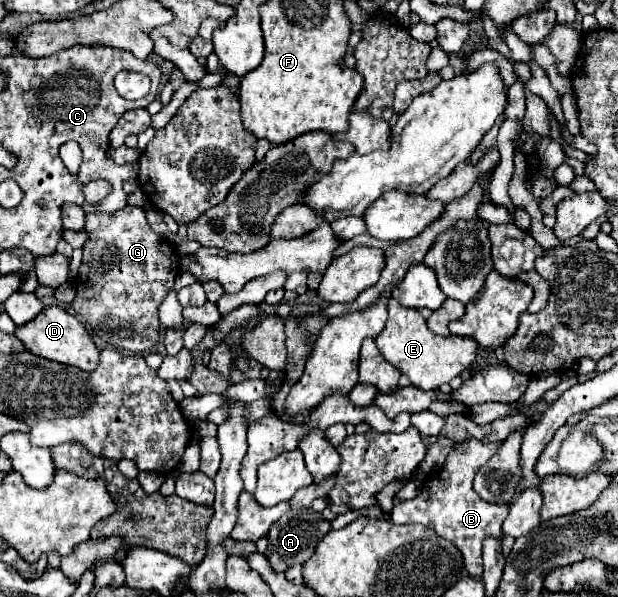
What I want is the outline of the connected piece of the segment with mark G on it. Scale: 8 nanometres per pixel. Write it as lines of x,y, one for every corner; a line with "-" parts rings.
125,206
113,214
87,214
85,230
89,238
83,244
83,264
75,278
77,298
71,304
75,314
83,316
95,336
115,350
133,354
151,350
159,340
157,306
173,288
179,256
149,228
143,208

